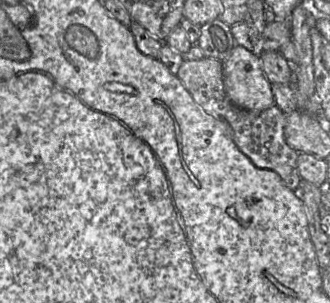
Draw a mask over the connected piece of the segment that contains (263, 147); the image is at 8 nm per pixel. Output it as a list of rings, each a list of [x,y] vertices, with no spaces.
[[[204,57],[200,60],[184,60],[176,77],[193,101],[207,114],[223,123],[238,149],[258,168],[278,174],[283,183],[298,192],[303,182],[297,167],[298,154],[286,142],[285,114],[277,105],[252,111],[239,108],[228,98],[223,81],[223,62]]]

